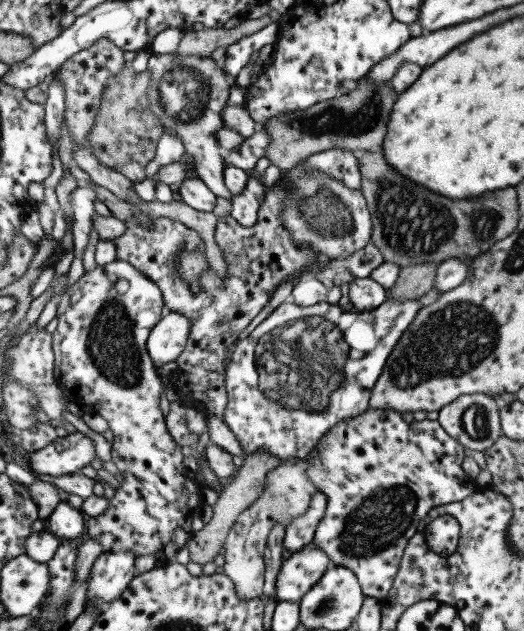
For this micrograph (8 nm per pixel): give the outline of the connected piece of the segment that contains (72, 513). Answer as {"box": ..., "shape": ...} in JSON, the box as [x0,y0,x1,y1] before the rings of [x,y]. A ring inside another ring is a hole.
{"box":[46,498,86,542],"shape":[[[65,498],[46,518],[46,524],[48,524],[47,529],[60,542],[65,542],[85,534],[86,519],[86,515],[78,510],[75,501]]]}

